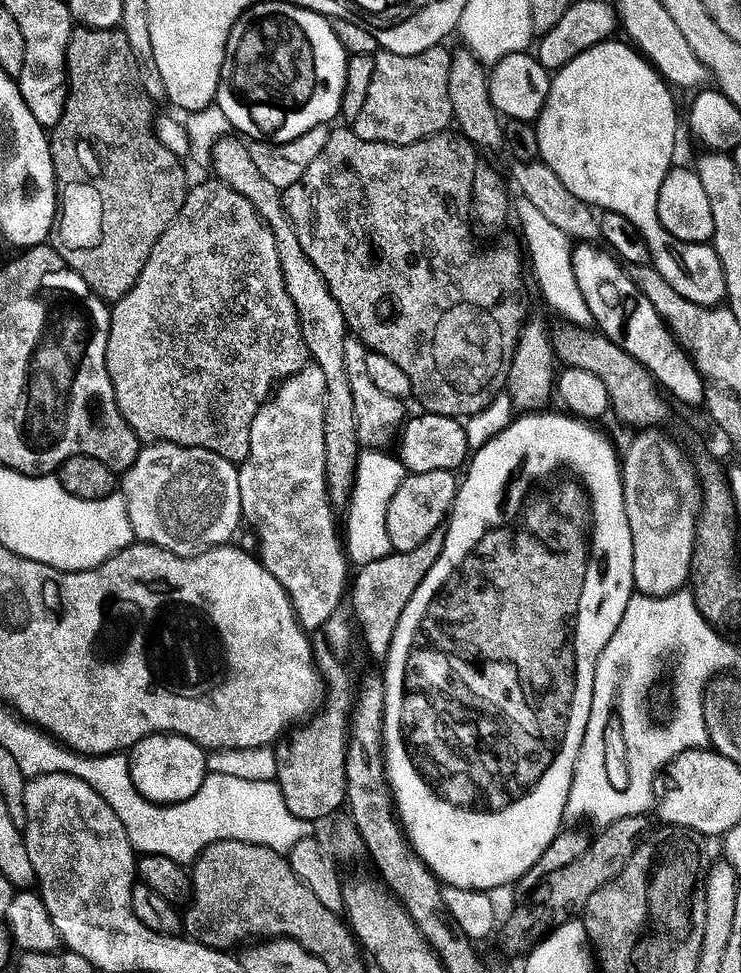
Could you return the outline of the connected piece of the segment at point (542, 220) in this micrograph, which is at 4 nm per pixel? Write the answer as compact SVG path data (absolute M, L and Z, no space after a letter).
M523 198L515 201L514 212L520 215L520 228L524 231L524 240L528 243L528 252L532 255L532 272L540 283L540 290L548 299L553 310L560 316L565 316L572 324L592 324L592 315L586 306L586 298L582 298L582 290L578 286L578 278L574 274L573 241L568 239L558 226L548 221L536 207Z

